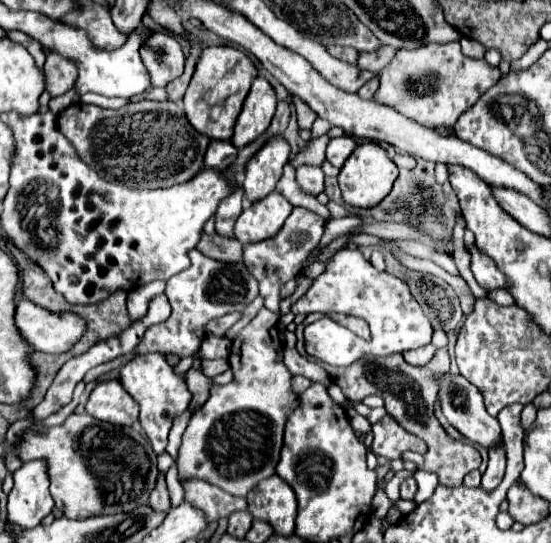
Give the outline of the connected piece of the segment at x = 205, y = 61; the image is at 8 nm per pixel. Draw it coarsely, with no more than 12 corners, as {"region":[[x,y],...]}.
{"region":[[205,47],[187,119],[229,139],[257,69],[233,47]]}

